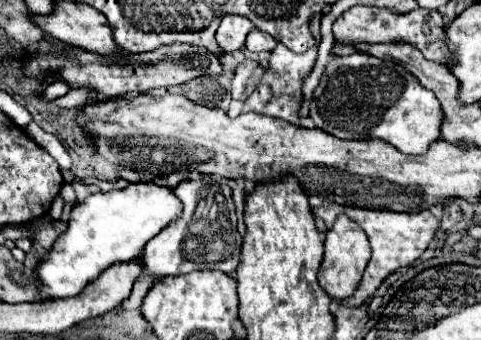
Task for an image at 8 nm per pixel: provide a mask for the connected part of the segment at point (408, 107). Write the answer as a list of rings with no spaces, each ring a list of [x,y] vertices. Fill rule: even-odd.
[[[352,53],[346,57],[332,57],[320,77],[318,87],[314,89],[310,101],[310,119],[316,129],[322,129],[340,139],[382,139],[394,145],[398,151],[408,155],[420,155],[428,151],[428,145],[440,137],[442,113],[436,95],[422,85],[400,65],[368,57],[364,53]]]

